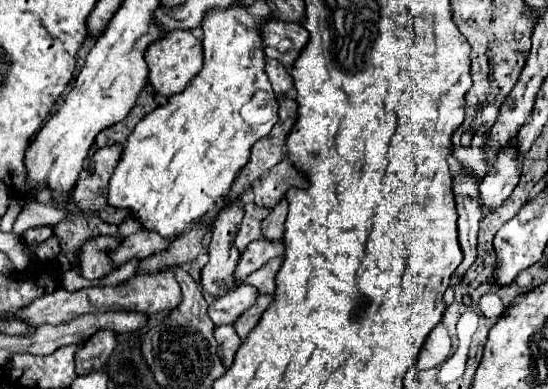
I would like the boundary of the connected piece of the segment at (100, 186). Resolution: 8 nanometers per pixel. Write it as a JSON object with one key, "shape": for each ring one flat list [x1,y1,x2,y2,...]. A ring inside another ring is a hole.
{"shape":[[120,144,100,148,94,154,94,158,90,160,86,178,82,178,72,192,72,200,80,208,82,214,96,212,102,222,116,224,116,226,130,216,130,212,118,210,118,208,112,208,106,204,108,182,110,182,110,176,114,172,120,156,122,156]]}

